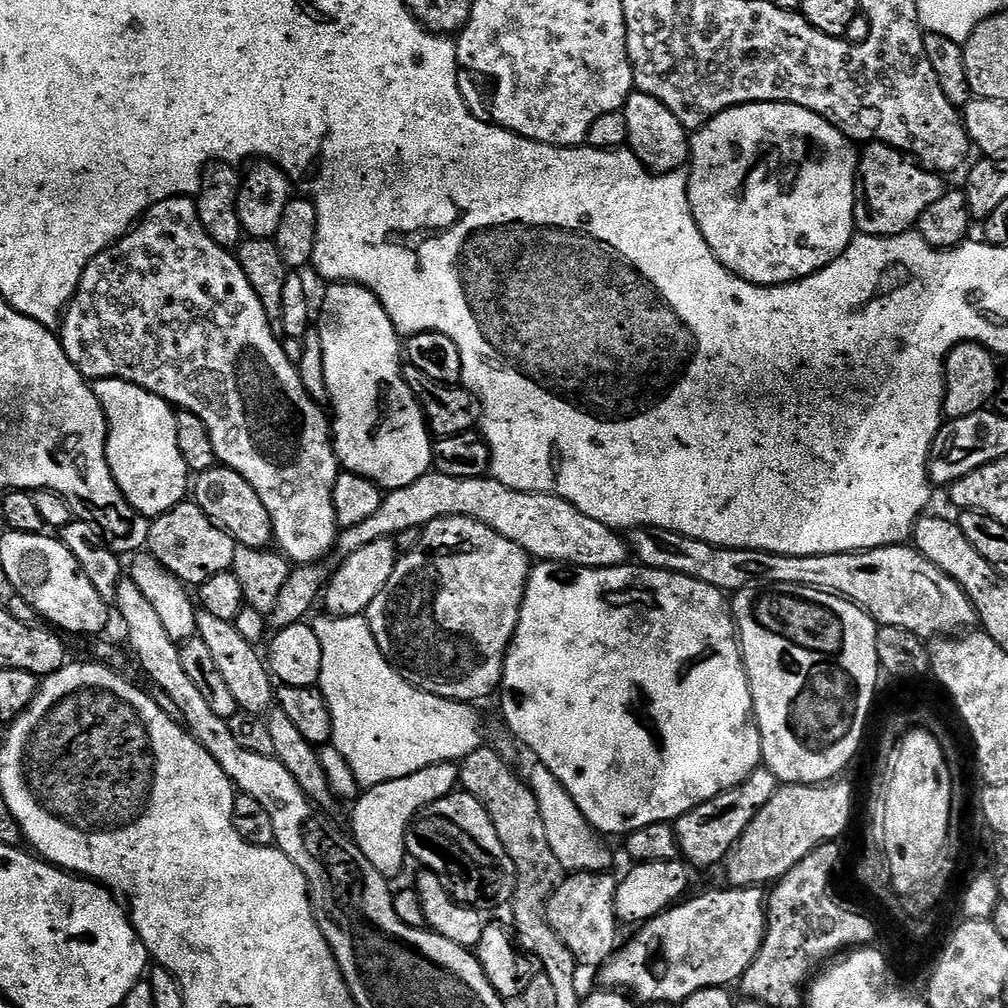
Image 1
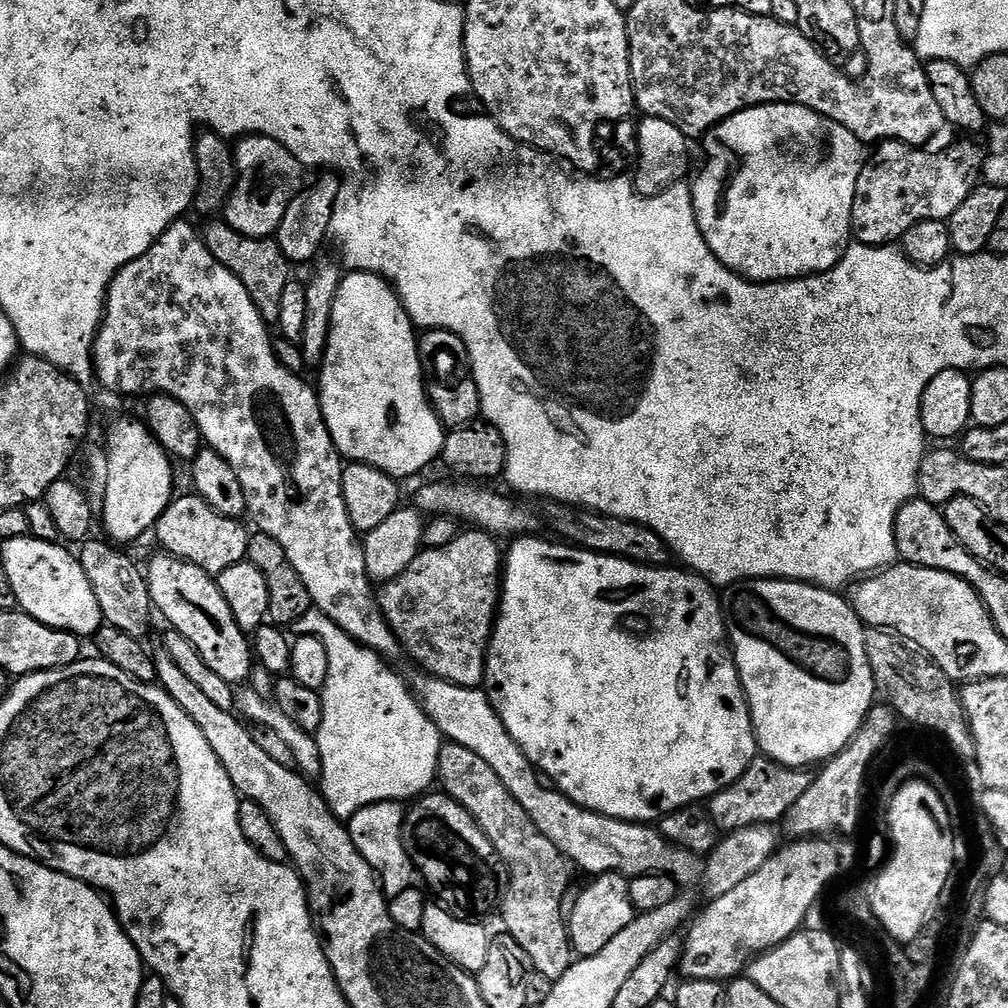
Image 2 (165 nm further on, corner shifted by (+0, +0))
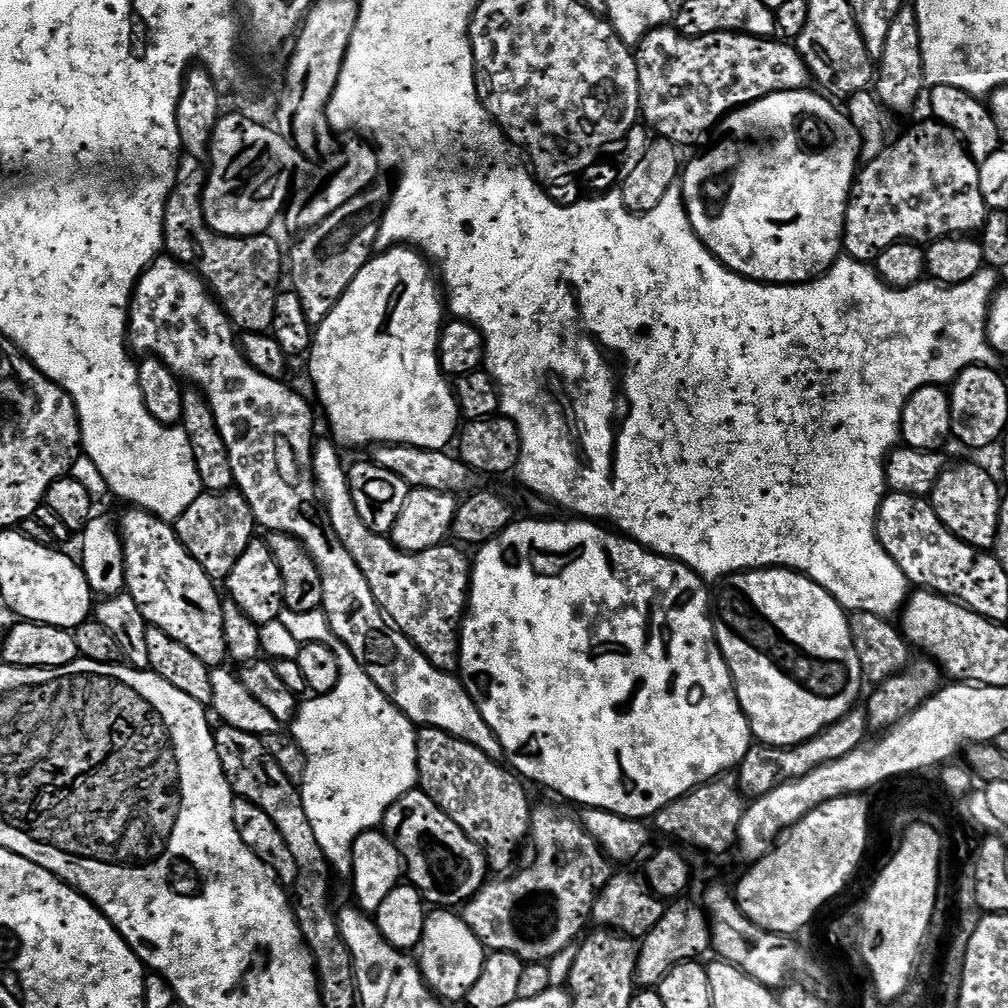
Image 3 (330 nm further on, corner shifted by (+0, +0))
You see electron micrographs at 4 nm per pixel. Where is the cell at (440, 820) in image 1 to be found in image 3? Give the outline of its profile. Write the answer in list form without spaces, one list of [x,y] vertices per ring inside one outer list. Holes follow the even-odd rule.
[[[413,790],[402,794],[384,815],[382,831],[400,851],[406,876],[421,890],[428,890],[432,883],[444,883],[445,905],[455,900],[467,902],[489,879],[485,849],[475,844],[454,818],[446,815],[426,793]]]

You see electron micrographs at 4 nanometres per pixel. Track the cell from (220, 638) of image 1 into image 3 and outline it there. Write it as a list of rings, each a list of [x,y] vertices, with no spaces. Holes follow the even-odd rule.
[[[138,507],[128,510],[124,521],[119,521],[118,531],[124,541],[124,583],[126,590],[138,602],[138,610],[149,626],[166,630],[174,642],[182,642],[186,650],[202,658],[208,668],[221,667],[228,660],[226,634],[222,630],[222,596],[216,593],[217,585],[211,576],[194,562],[194,558],[182,546],[175,527],[167,520],[160,520],[153,512],[143,512]]]

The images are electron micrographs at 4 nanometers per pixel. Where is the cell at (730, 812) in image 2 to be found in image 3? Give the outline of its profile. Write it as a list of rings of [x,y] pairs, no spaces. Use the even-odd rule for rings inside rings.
[[[853,706],[842,718],[838,718],[829,728],[823,728],[814,738],[796,744],[793,748],[779,748],[759,742],[748,749],[746,758],[738,765],[740,789],[745,797],[755,798],[770,794],[770,790],[778,790],[786,782],[794,778],[802,778],[802,774],[810,774],[810,770],[818,770],[826,762],[834,762],[838,758],[846,758],[861,744],[869,739],[868,713],[863,707]]]

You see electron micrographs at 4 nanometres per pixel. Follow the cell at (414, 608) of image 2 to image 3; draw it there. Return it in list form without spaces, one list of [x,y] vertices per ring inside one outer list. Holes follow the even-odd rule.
[[[331,439],[328,440],[315,441],[312,473],[316,476],[316,487],[320,490],[322,506],[332,529],[342,538],[346,550],[350,550],[354,562],[358,562],[358,570],[366,574],[370,594],[374,594],[385,616],[403,636],[412,639],[416,649],[434,667],[455,673],[460,666],[460,626],[466,615],[468,590],[472,582],[470,560],[464,557],[465,549],[445,542],[430,550],[403,552],[392,545],[385,533],[370,530],[370,526],[358,518],[354,497],[350,495],[348,468],[340,457],[341,449]]]

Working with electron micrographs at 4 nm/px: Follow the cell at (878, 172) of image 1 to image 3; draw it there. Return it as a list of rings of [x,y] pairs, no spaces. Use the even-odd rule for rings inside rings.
[[[931,118],[925,120],[925,124],[916,124],[896,141],[893,139],[874,162],[859,169],[844,215],[842,245],[843,251],[855,260],[871,261],[882,250],[886,250],[886,246],[899,240],[931,242],[944,236],[968,234],[984,227],[984,219],[988,217],[990,209],[982,198],[978,161],[969,154],[968,148],[960,136],[954,134],[954,130]]]

